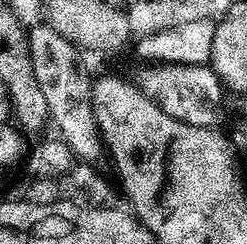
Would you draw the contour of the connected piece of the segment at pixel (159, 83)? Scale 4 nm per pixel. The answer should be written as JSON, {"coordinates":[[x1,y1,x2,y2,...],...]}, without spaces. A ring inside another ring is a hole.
{"coordinates":[[156,63,154,67,146,67,134,77,135,84,149,99,164,110,164,113,185,124,213,126,216,111,224,88,213,68,207,64,194,63]]}

